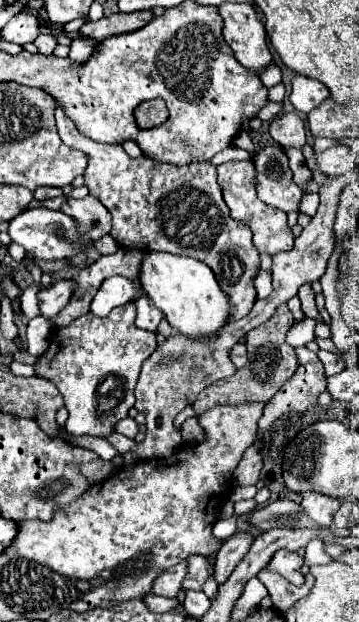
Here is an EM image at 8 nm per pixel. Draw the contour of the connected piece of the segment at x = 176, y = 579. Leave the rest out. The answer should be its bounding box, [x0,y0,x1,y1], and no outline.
[153,559,189,599]

